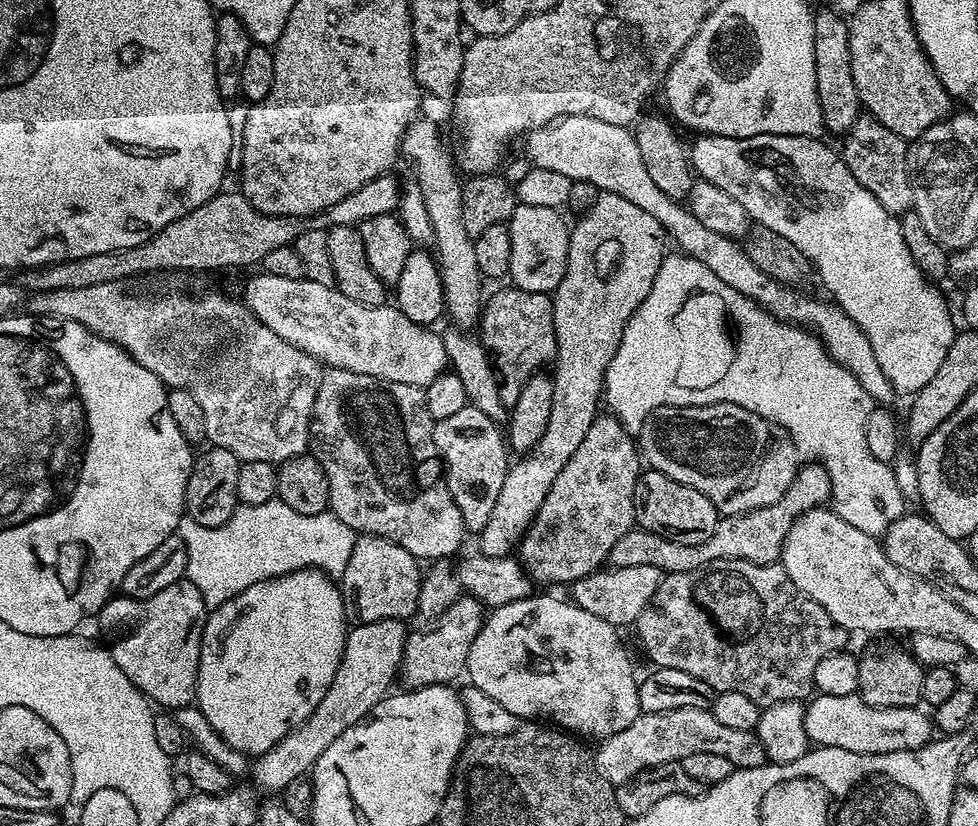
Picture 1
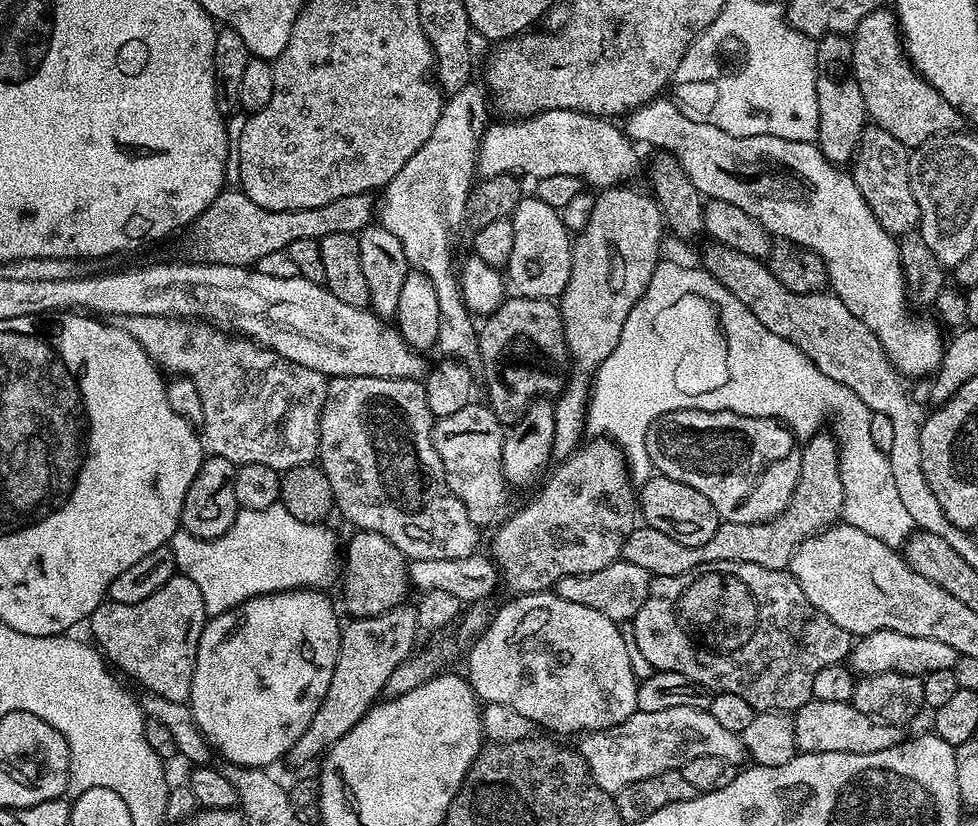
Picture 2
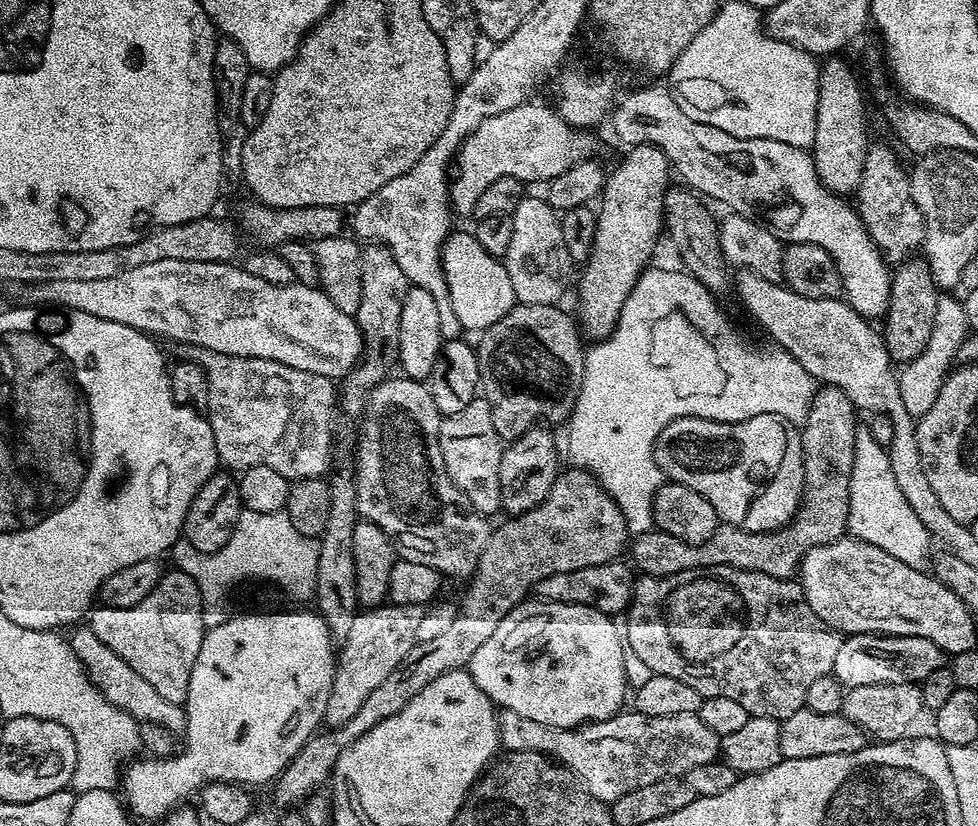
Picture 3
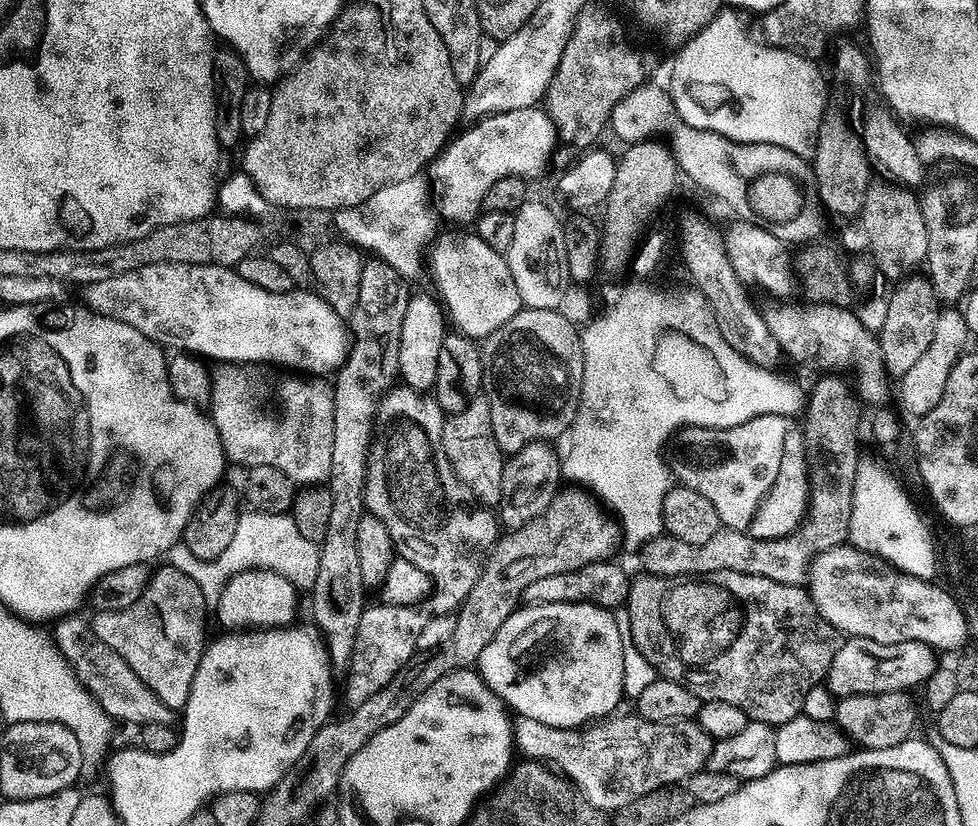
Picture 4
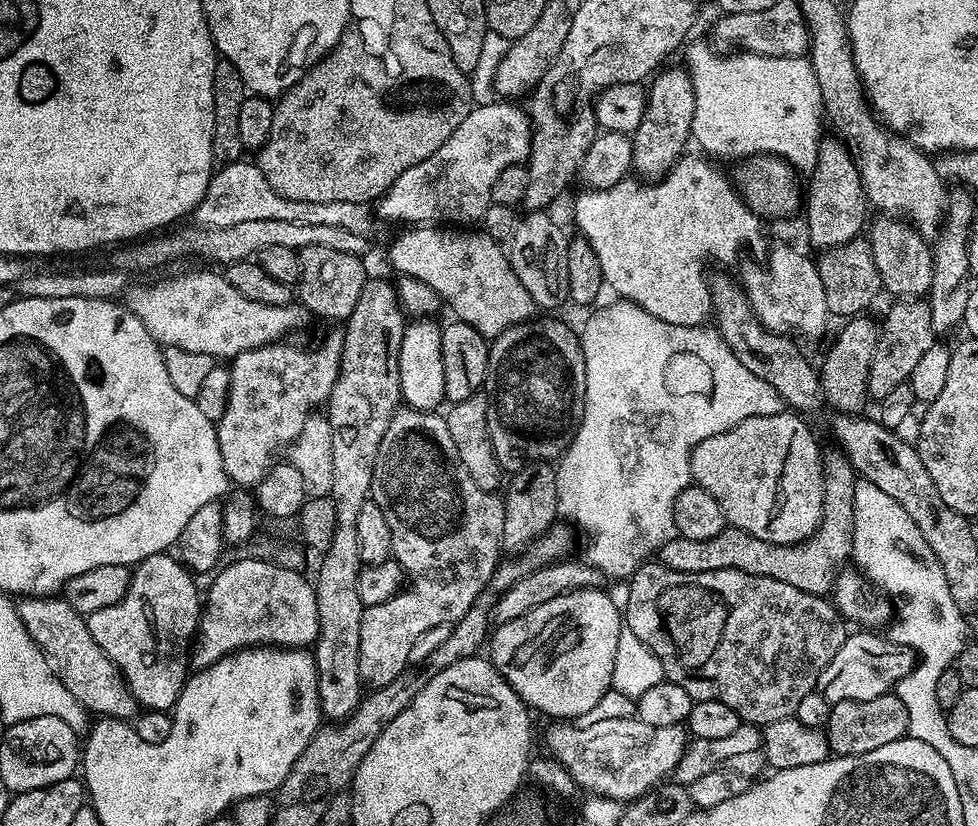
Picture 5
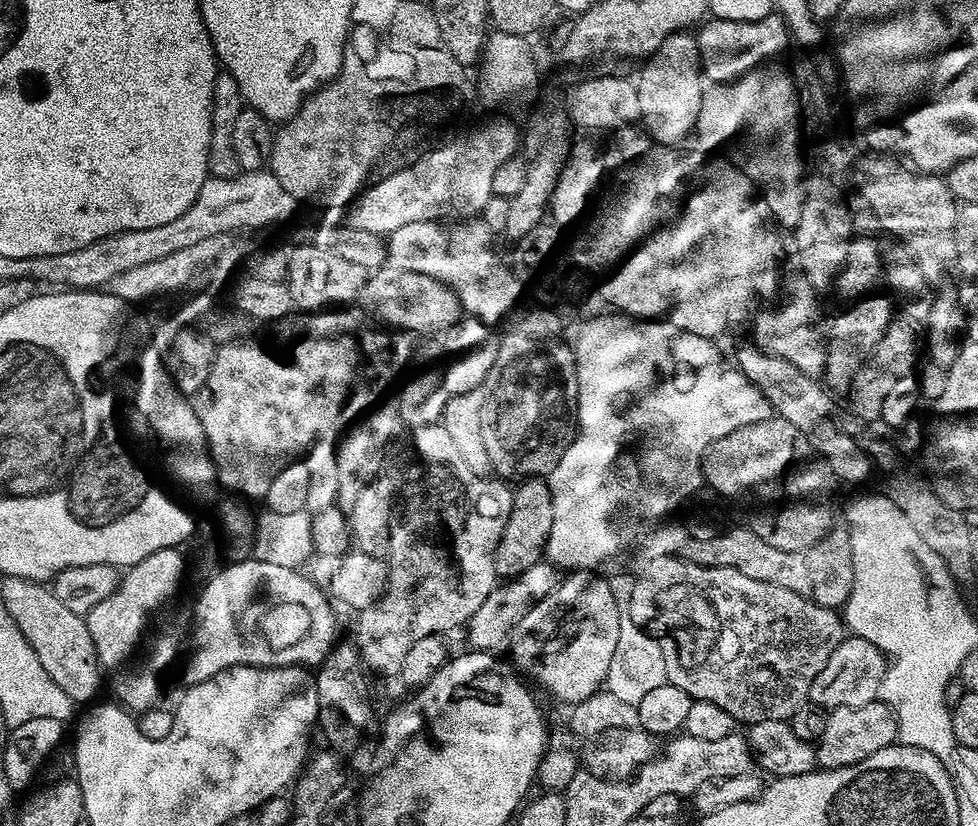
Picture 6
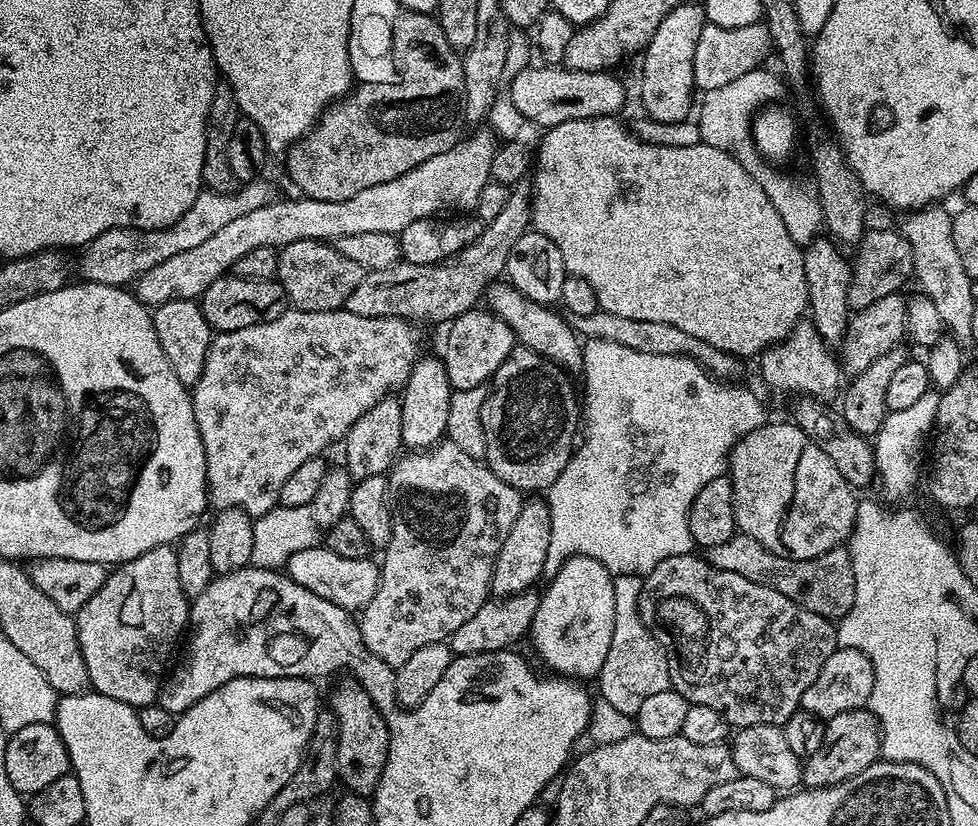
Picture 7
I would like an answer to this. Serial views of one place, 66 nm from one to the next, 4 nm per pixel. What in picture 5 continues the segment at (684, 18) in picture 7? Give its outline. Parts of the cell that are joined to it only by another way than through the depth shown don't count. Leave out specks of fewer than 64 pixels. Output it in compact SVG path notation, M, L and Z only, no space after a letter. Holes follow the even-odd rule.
M687 67L668 68L657 71L651 77L646 88L646 99L644 102L644 117L636 128L632 141L632 163L631 167L637 172L637 177L648 182L655 182L664 177L672 169L676 161L685 155L687 144L690 144L692 134L692 119L694 118L694 90L688 77Z

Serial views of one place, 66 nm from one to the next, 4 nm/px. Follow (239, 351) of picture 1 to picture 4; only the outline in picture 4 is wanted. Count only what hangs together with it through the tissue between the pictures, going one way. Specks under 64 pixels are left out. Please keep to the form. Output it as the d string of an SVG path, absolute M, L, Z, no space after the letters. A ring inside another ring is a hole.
M217 363L211 369L212 399L210 401L210 419L218 430L224 447L224 455L229 461L243 466L265 464L282 470L298 486L320 486L327 481L330 466L334 458L334 394L333 385L324 378L304 378L308 380L284 380L276 388L276 396L284 403L286 411L292 415L288 428L268 428L268 424L256 413L256 396L264 400L268 392L264 389L264 378L261 369L255 364Z

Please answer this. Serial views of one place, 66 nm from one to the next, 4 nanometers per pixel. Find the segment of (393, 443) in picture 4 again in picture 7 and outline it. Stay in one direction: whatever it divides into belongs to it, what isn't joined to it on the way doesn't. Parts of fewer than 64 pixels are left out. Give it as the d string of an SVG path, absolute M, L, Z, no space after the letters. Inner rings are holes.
M441 442L435 448L412 450L401 455L392 465L387 477L392 499L392 541L382 552L384 560L382 559L380 564L378 590L374 590L374 598L370 598L370 602L359 613L358 623L362 641L365 642L370 653L376 654L382 658L382 661L389 663L392 668L398 669L402 666L402 662L410 659L410 654L414 654L414 650L422 650L422 646L447 641L454 634L454 630L458 630L458 626L462 626L462 622L466 622L471 616L478 614L478 610L489 599L496 555L498 550L502 550L502 542L506 542L506 534L510 534L510 526L514 526L514 518L518 518L522 496L515 488L502 482L502 478L494 475L484 460L470 458L470 454L458 450L458 446L454 446L450 442Z

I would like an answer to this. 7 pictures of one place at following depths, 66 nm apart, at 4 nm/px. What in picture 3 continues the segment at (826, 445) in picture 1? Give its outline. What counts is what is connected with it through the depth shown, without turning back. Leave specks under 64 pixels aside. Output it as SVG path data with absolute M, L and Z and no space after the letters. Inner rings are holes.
M649 266L644 269L644 273L638 278L634 290L626 298L626 302L620 311L620 317L616 323L616 329L608 335L607 340L593 343L584 354L584 377L580 393L576 399L575 406L572 407L572 414L567 421L568 427L568 456L571 463L577 468L583 468L591 472L603 485L606 492L612 496L613 500L621 508L628 524L629 533L633 537L640 536L644 532L653 531L652 523L652 502L654 494L659 490L660 485L665 483L666 477L661 472L656 459L652 453L653 446L656 445L658 434L672 420L677 420L680 416L697 416L707 420L717 420L718 422L742 422L751 416L758 414L778 414L782 418L793 422L802 422L808 417L808 411L812 409L812 400L816 396L818 387L817 381L812 379L811 374L799 364L795 358L784 348L771 346L763 348L760 344L751 344L734 325L728 321L726 313L720 309L717 297L705 284L698 282L687 271L679 270L675 272L672 268L655 268ZM867 430L857 431L856 449L854 450L854 468L850 474L850 514L848 532L855 539L870 542L886 554L901 558L924 556L928 552L930 537L926 526L914 515L914 510L902 498L898 482L890 470L890 458L887 451Z

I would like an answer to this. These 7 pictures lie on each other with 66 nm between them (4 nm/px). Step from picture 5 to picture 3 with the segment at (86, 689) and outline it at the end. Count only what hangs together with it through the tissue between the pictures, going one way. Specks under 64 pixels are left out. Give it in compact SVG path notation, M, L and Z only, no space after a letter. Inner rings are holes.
M91 626L80 627L77 627L75 629L77 632L70 636L72 653L80 659L96 689L111 704L130 714L137 722L141 720L158 722L158 726L166 726L166 730L173 734L183 733L186 728L185 705L166 702L166 698L162 698L162 694L158 694L158 690L154 690L154 686L150 686L150 682L146 682L142 674L137 674L131 666L126 666L126 662L122 662L122 658L118 658L118 654L114 654L114 650L110 650L110 646L106 646L106 642L102 642L98 634L94 634Z

